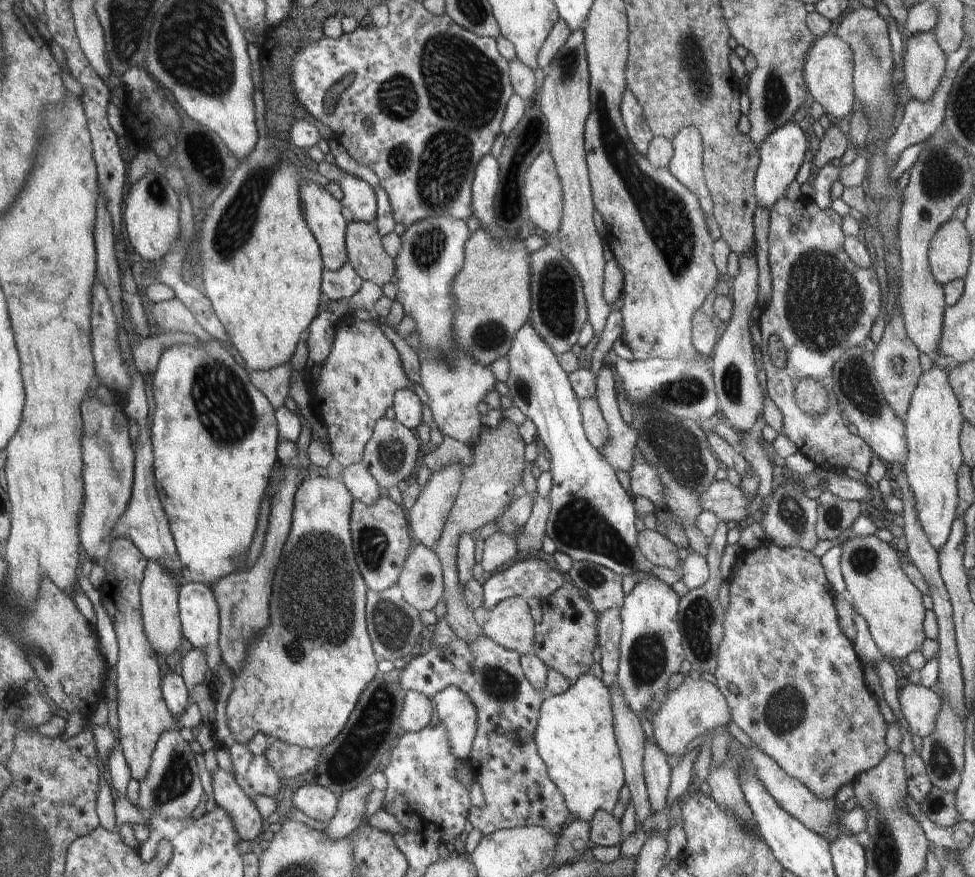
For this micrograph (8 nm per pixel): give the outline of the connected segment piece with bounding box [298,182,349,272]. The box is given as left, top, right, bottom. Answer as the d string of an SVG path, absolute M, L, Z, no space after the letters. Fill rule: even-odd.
M302 182L298 194L300 194L300 202L304 204L306 209L306 215L304 216L306 224L308 224L310 232L318 243L323 268L330 270L330 272L340 270L346 262L349 262L345 244L345 230L348 222L342 216L341 201L328 194L328 190L324 186L314 184L314 182Z

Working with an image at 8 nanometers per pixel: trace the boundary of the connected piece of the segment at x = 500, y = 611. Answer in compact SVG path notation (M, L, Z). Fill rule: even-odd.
M508 597L491 608L490 616L481 626L492 642L517 652L520 656L534 653L535 622L527 600Z

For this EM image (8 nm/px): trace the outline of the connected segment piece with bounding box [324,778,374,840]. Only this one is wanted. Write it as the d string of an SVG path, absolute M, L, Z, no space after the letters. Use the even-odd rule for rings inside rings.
M368 778L338 798L338 812L324 829L330 840L342 840L362 824L366 814L366 798L374 788Z

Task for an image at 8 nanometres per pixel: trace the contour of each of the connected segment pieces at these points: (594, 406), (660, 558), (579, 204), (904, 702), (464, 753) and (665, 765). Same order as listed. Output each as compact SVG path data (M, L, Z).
M586 398L580 401L580 412L582 414L582 424L586 432L588 442L602 454L604 446L610 444L610 432L606 420L603 419L597 398Z
M645 529L638 532L638 548L646 560L656 566L675 569L681 563L677 546L657 531Z
M584 30L572 32L566 40L566 44L558 50L554 60L549 64L544 77L540 98L538 98L540 110L546 116L548 126L548 138L550 138L550 154L556 164L558 176L562 184L562 198L564 198L564 210L562 211L562 224L556 234L550 235L548 243L558 248L566 260L574 266L578 272L583 286L583 292L587 304L588 321L599 336L604 330L606 318L622 308L624 293L618 297L614 304L608 304L602 294L604 287L604 272L606 260L603 250L605 239L602 239L594 226L592 214L595 206L592 198L589 170L585 160L584 131L586 119L591 111L590 102L590 72L584 46Z
M907 680L907 684L899 689L898 698L901 714L910 726L911 735L926 738L932 734L936 726L936 714L942 708L938 693L921 683L914 684Z
M454 685L446 686L433 697L436 714L446 728L450 752L467 763L478 726L474 702L470 702L470 698Z
M650 740L644 741L643 770L648 793L650 810L656 814L664 810L668 786L670 784L671 765L664 751Z

